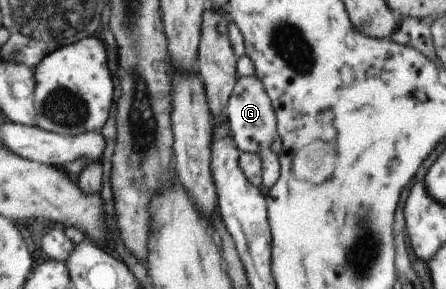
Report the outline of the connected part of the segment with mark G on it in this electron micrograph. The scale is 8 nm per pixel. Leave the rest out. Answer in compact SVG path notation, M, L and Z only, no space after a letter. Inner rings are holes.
M256 75L242 76L236 83L228 103L228 120L232 128L232 136L242 153L260 154L262 156L262 185L271 188L279 181L280 160L278 154L271 151L274 138L278 135L278 120L271 95L262 80Z

